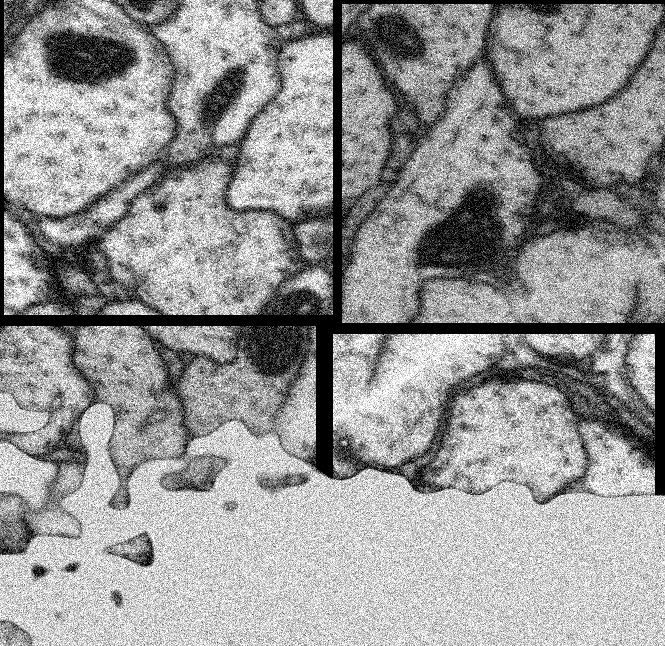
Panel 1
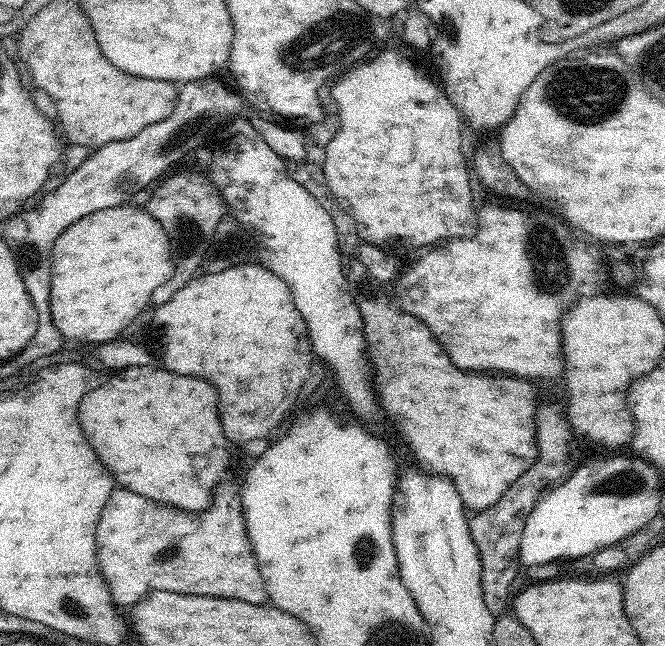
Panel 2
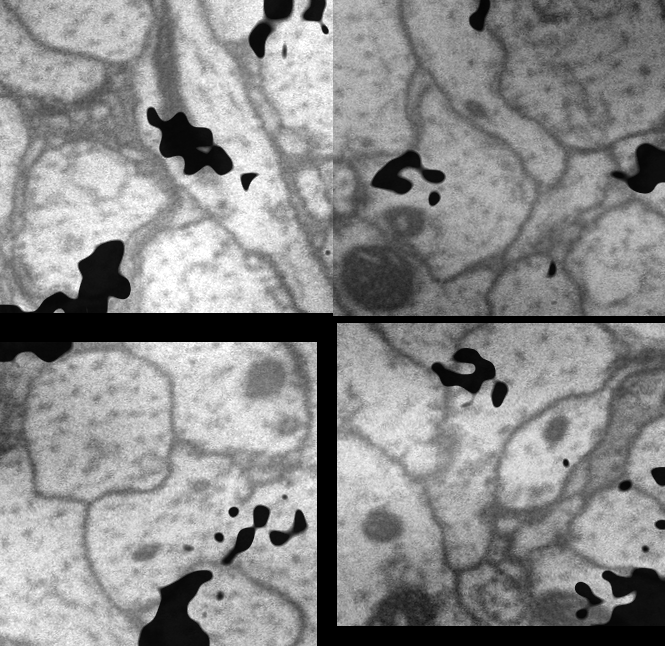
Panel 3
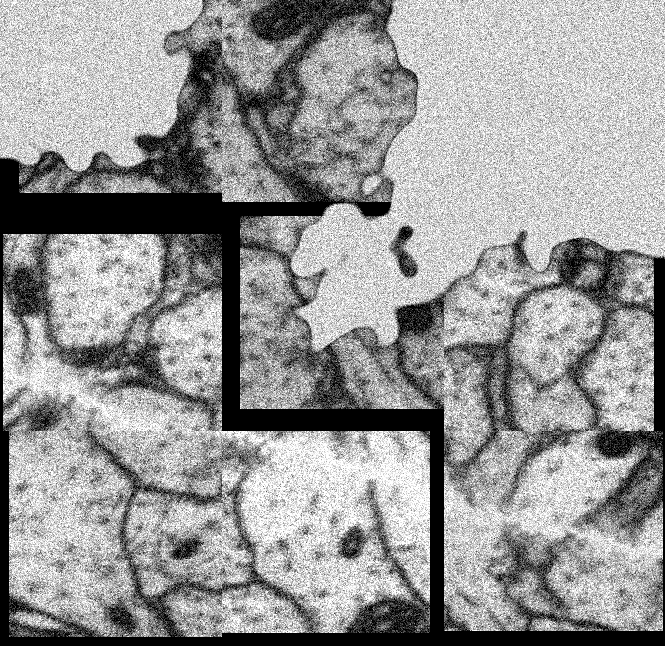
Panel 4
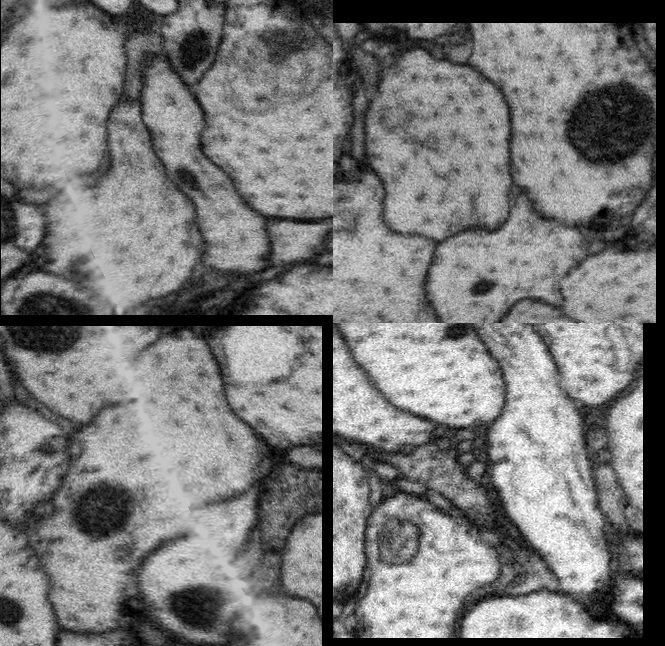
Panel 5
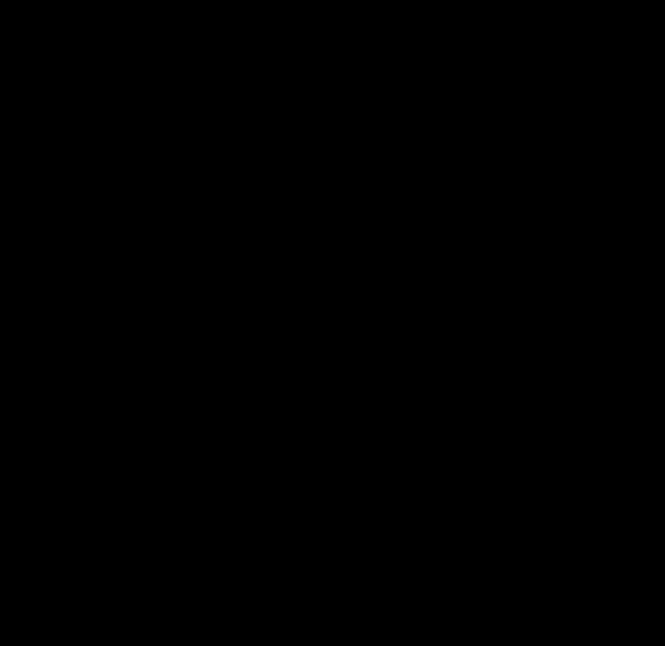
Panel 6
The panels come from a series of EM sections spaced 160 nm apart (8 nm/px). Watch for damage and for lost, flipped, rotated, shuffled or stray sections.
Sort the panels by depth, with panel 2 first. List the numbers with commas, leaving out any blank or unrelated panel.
2, 4, 1, 3, 5

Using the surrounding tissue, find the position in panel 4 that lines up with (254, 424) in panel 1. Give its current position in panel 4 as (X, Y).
(441, 385)

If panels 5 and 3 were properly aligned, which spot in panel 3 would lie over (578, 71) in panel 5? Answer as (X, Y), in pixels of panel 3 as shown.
(254, 308)

